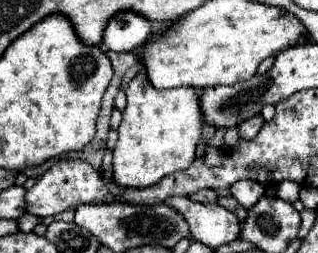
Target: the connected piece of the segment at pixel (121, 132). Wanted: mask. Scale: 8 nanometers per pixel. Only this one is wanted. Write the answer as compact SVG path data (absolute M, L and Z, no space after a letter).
M140 67L138 75L130 81L126 89L128 105L122 111L122 123L118 127L118 141L114 147L114 161L112 161L112 177L122 187L150 187L156 185L162 177L186 169L192 159L196 157L196 145L202 139L202 111L200 111L200 95L192 87L180 89L156 89L152 87L146 69Z

